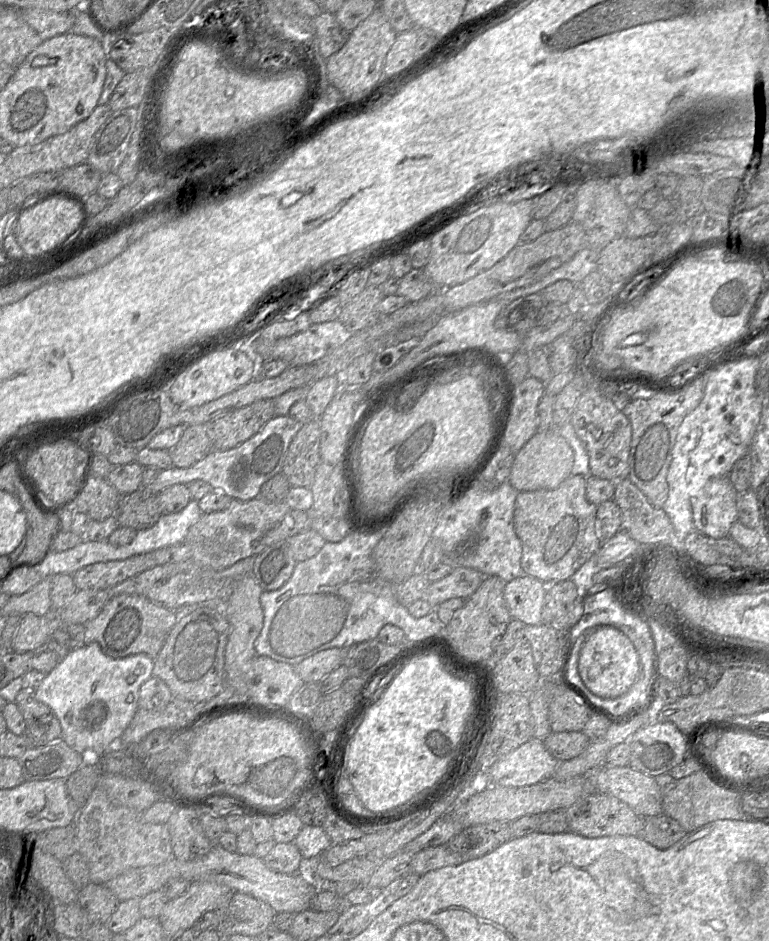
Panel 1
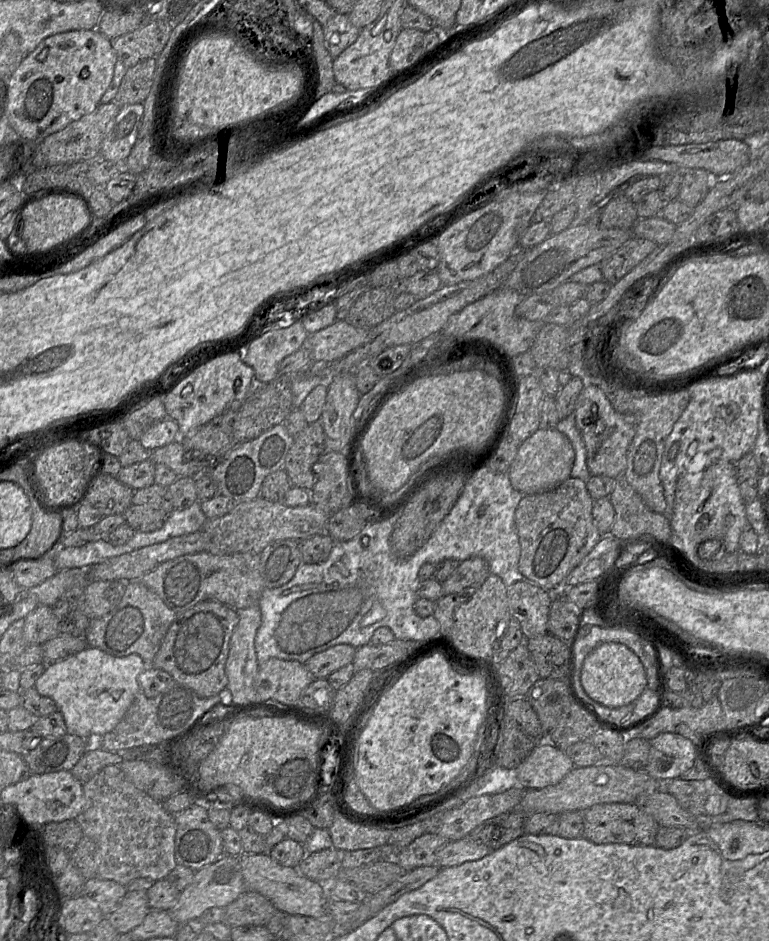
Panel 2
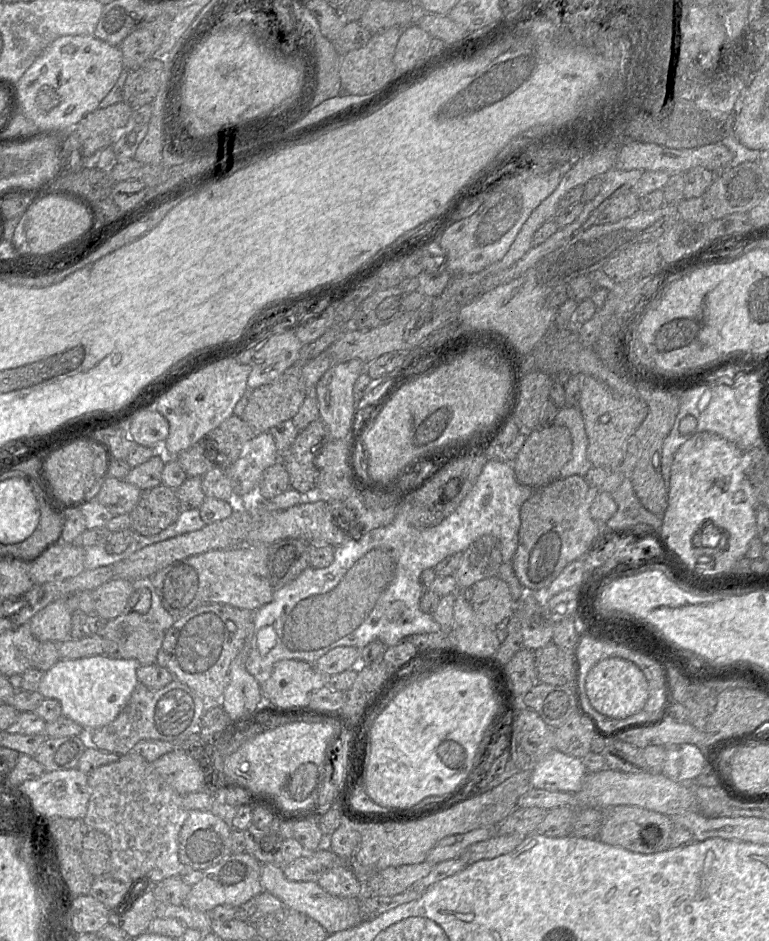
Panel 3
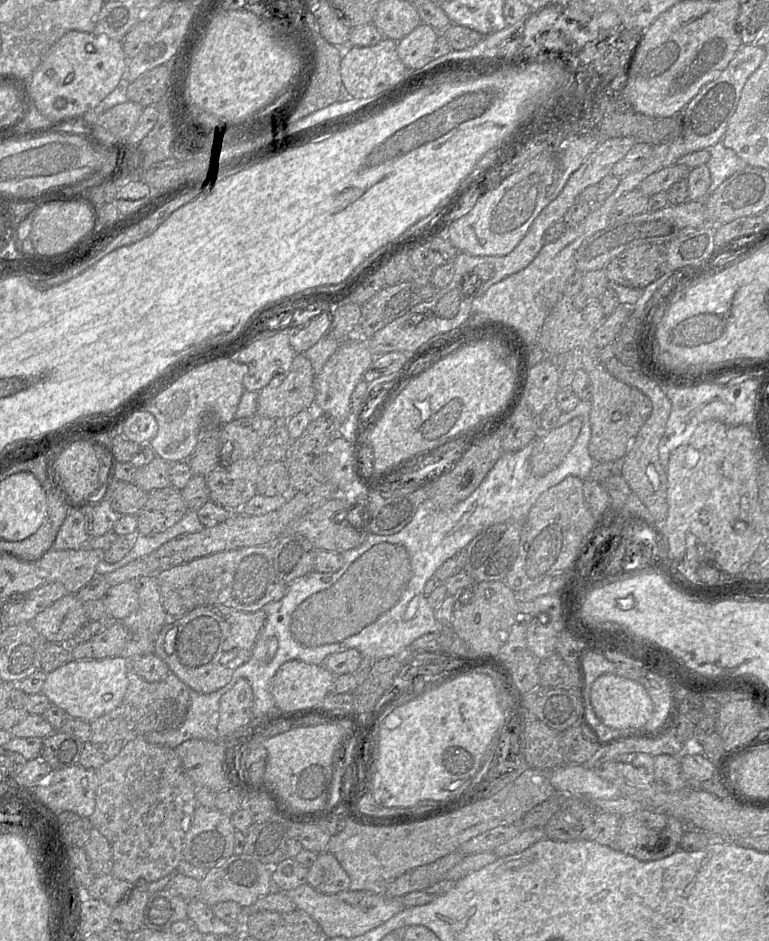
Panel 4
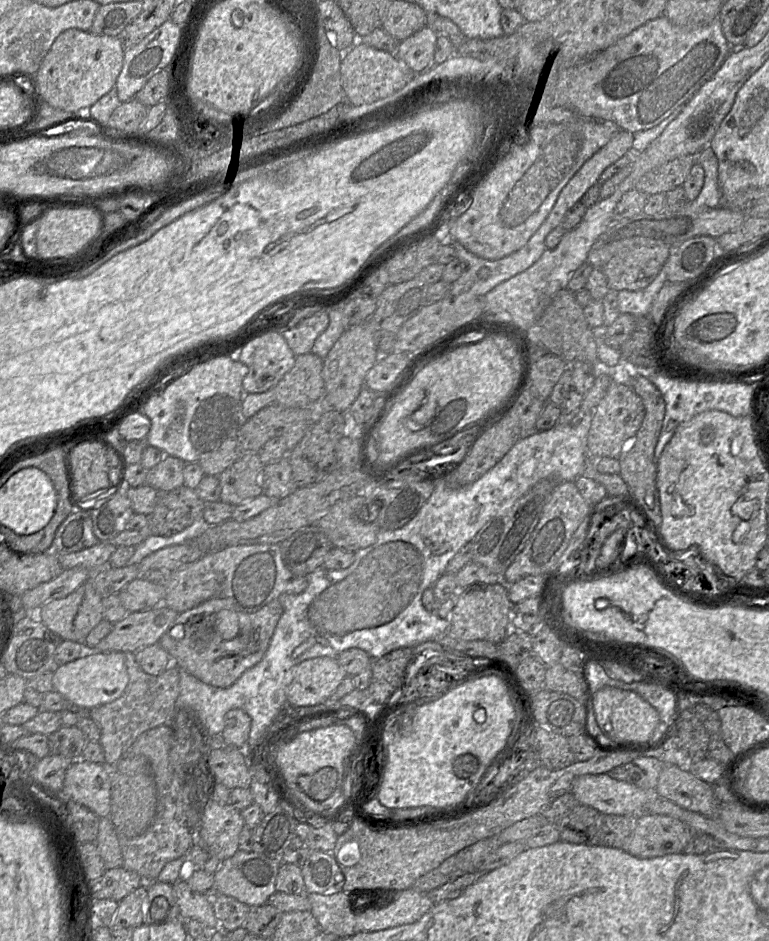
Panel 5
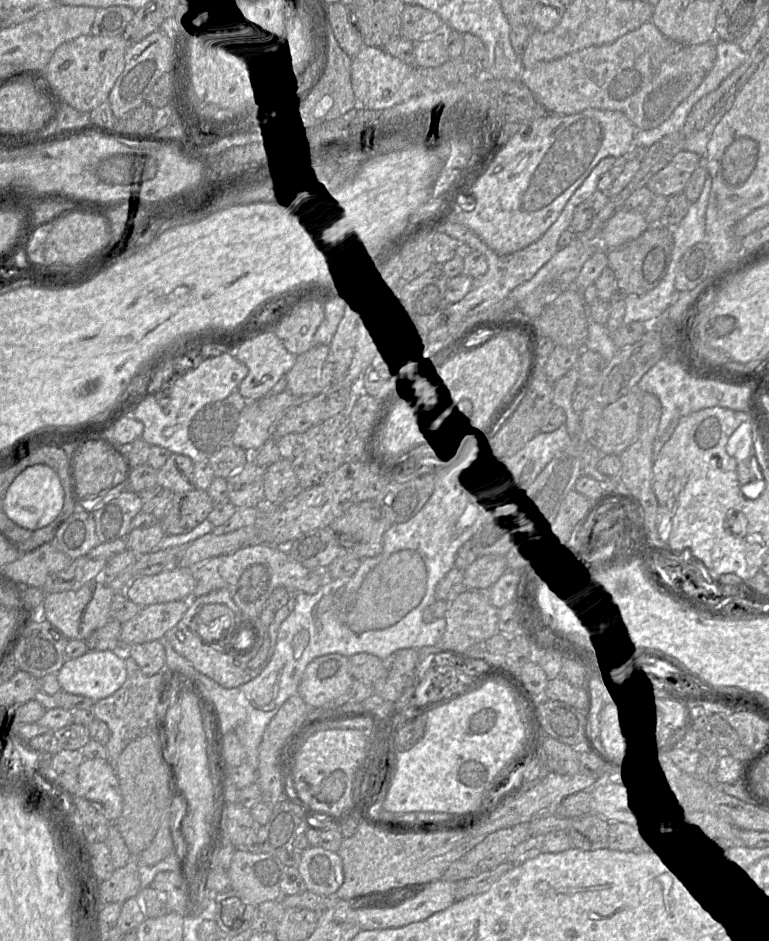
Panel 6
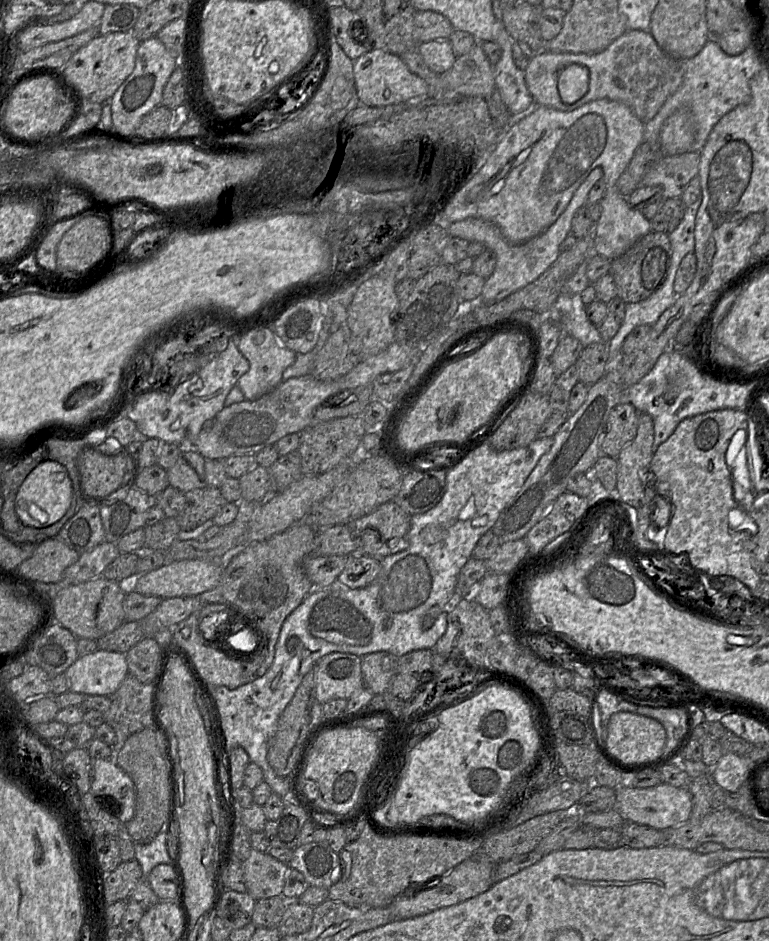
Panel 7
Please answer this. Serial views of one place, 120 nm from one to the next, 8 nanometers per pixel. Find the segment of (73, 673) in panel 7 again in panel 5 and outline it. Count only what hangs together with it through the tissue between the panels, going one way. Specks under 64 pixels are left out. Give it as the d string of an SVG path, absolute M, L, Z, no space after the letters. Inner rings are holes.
M88 650L78 659L58 666L53 673L53 690L72 704L92 709L118 699L129 682L125 653Z

